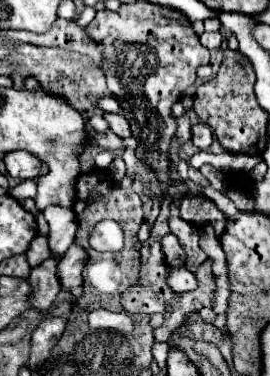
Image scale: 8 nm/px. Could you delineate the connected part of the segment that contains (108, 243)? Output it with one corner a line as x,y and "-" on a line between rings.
104,219
94,227
94,231
90,235
90,245
96,251
118,253
122,249
122,245
124,245
124,233
122,233
120,225
116,225
116,221

